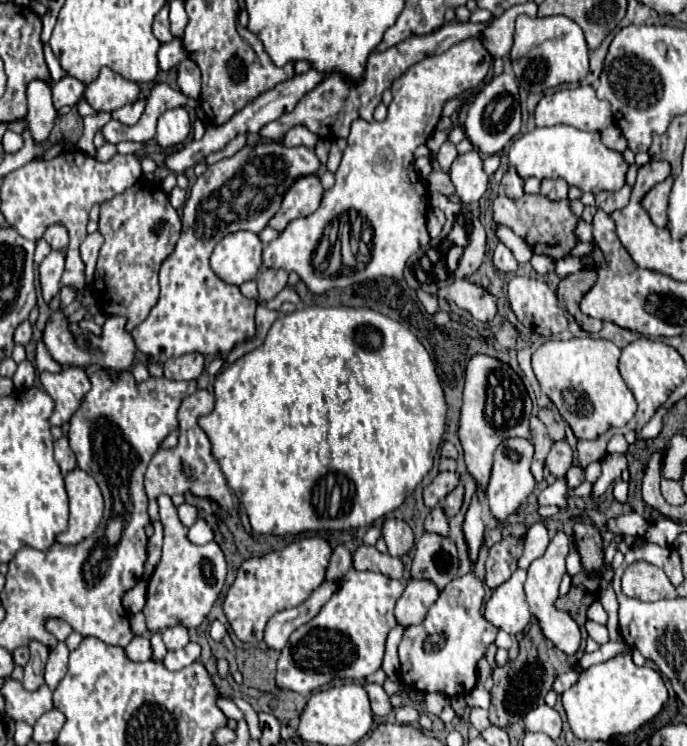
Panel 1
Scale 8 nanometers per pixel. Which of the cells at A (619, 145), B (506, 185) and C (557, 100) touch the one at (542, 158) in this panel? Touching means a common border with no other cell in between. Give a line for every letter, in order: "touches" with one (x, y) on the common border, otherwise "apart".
A: touches (607, 146)
B: touches (517, 172)
C: touches (567, 125)

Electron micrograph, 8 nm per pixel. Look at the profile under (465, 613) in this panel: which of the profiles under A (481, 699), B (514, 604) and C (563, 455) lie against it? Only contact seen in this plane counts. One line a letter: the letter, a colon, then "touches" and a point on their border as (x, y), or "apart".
A: touches (471, 690)
B: touches (490, 621)
C: apart

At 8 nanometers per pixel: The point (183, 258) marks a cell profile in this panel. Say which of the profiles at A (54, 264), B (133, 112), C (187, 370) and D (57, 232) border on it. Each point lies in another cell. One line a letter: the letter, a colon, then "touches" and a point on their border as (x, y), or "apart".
A: apart
B: apart
C: touches (183, 354)
D: apart

